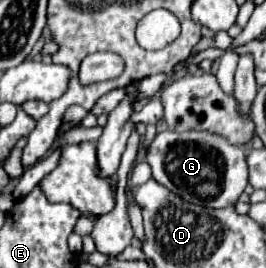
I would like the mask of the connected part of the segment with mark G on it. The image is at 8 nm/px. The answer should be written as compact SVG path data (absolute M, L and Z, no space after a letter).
M171 131L155 135L147 149L147 163L153 169L153 179L179 195L181 199L201 207L227 207L235 203L247 185L245 149L227 141L227 137L211 131Z

